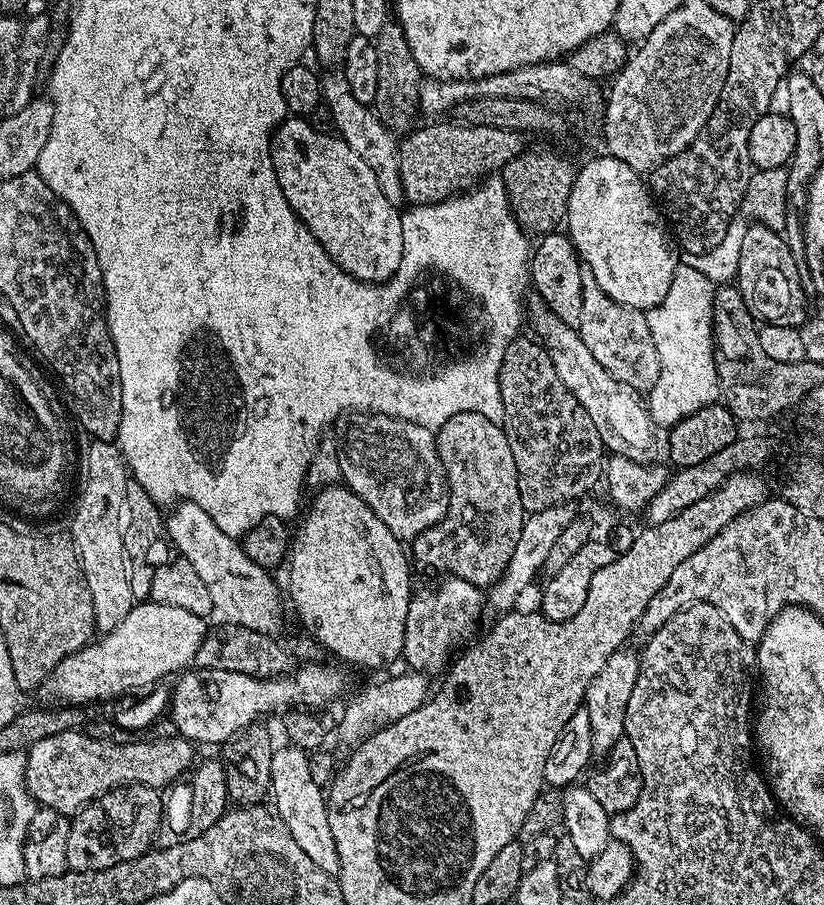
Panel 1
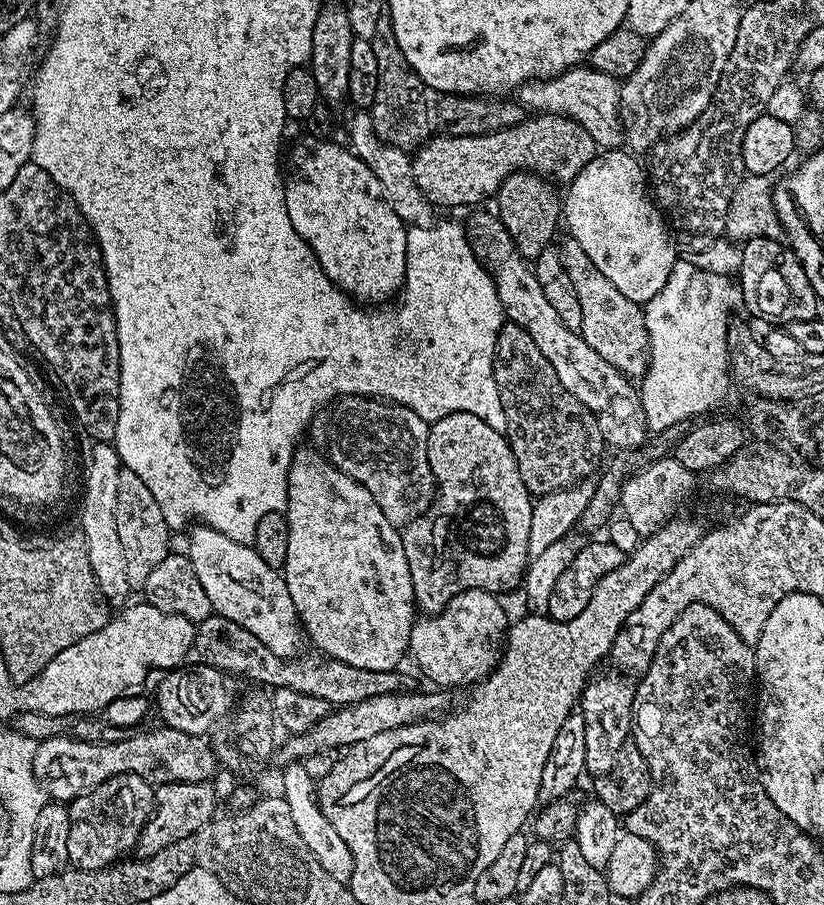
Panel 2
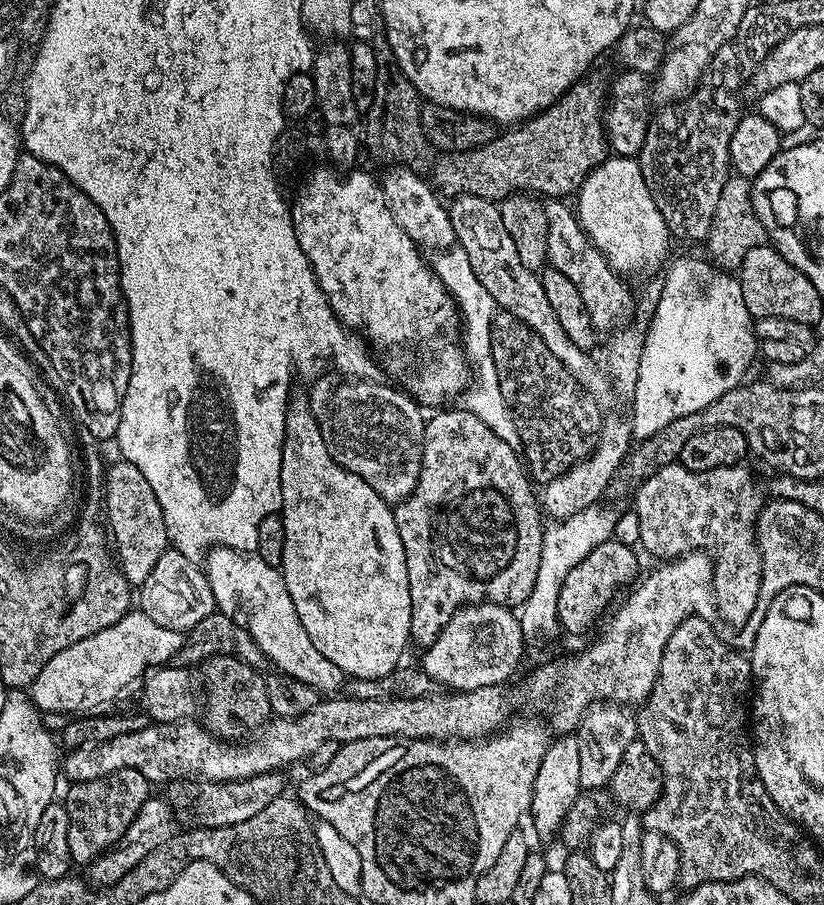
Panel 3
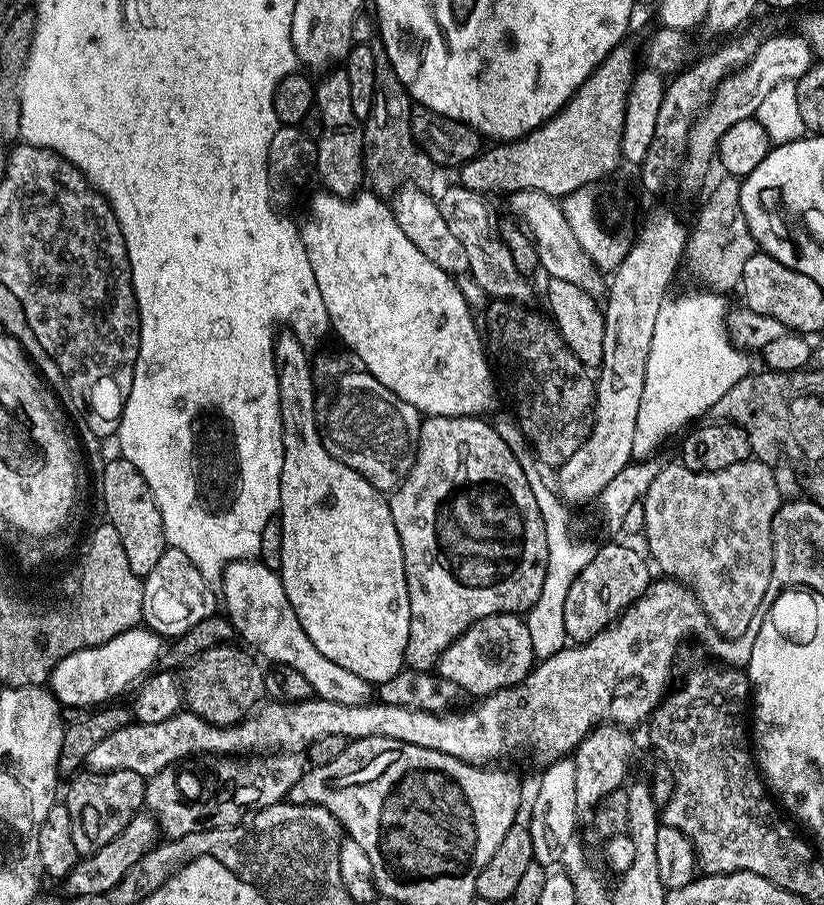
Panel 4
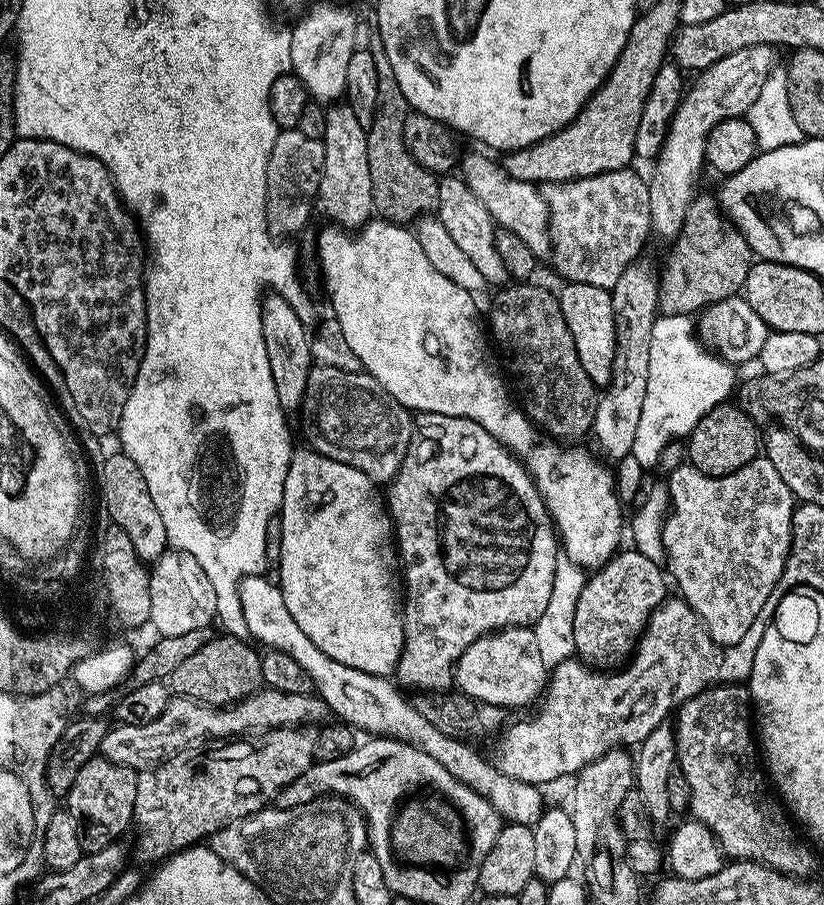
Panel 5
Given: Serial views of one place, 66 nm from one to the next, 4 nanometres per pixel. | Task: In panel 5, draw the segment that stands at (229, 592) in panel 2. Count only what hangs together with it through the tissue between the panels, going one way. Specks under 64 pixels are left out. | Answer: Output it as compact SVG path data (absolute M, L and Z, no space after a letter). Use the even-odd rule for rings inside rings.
M264 574L245 576L240 581L240 601L248 636L257 645L265 644L265 649L292 655L312 679L315 695L326 702L329 713L351 725L353 729L368 732L364 734L415 744L423 752L430 754L430 758L438 758L438 762L442 762L442 766L446 766L446 770L450 770L454 778L473 788L480 796L488 798L494 810L505 821L531 825L540 817L541 812L545 811L546 800L537 785L502 774L495 763L488 761L487 764L474 749L467 748L468 744L463 739L440 733L418 714L412 703L406 698L404 700L400 694L401 689L391 679L366 674L366 670L354 670L354 666L342 666L342 662L334 662L330 654L322 654L322 650L318 650L318 646L314 646L314 642L306 638L302 626L294 622L290 610L286 610L286 598L282 598L279 583L272 581L271 584L266 577Z

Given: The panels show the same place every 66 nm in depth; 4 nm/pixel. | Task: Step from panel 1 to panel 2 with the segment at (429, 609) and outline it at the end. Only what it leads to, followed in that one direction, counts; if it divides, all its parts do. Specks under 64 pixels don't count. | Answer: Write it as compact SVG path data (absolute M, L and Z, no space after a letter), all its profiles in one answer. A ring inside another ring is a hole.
M471 588L459 592L431 618L417 619L408 636L408 651L410 660L420 667L419 675L433 680L436 683L433 685L444 690L452 690L455 684L468 686L483 680L500 661L510 627L510 619L500 600L499 595Z

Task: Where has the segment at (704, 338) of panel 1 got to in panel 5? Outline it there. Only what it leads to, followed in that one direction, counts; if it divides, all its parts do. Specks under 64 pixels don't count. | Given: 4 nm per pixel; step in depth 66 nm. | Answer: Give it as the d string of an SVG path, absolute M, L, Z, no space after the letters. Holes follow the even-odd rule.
M657 315L654 322L654 330L650 334L650 374L646 374L646 399L642 402L642 415L638 417L638 431L634 434L634 446L632 447L631 459L636 459L640 468L652 468L660 460L664 447L671 440L683 441L702 422L710 410L714 410L720 404L733 395L737 387L737 369L724 361L721 356L709 350L702 343L694 320L691 315L687 316L665 316Z

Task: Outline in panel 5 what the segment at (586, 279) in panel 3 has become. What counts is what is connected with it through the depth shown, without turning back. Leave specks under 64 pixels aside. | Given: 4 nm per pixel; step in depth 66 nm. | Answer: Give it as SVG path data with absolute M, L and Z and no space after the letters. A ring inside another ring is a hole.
M483 151L472 152L461 159L458 172L465 186L473 192L474 197L482 202L492 220L499 227L510 230L530 246L530 250L538 258L544 258L552 251L552 236L548 232L548 207L544 201L543 191L536 184L527 184L524 180L510 178L499 163L496 164Z

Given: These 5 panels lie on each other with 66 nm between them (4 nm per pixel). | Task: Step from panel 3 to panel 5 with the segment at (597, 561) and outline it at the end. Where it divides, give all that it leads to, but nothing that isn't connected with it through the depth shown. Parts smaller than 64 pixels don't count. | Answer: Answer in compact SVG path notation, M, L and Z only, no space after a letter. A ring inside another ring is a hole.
M635 550L624 551L617 551L611 560L595 569L576 599L572 615L576 656L592 666L603 665L603 660L623 661L633 651L634 641L644 631L654 609L670 596L669 581L659 563Z

